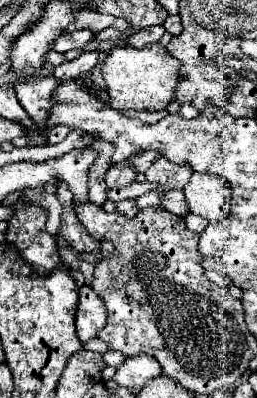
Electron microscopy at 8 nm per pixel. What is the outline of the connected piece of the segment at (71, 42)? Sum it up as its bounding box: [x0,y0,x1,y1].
[54,30,94,54]

